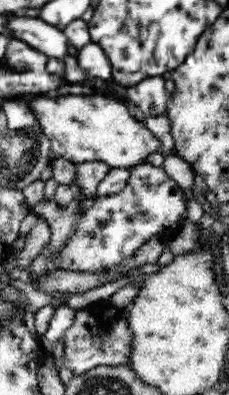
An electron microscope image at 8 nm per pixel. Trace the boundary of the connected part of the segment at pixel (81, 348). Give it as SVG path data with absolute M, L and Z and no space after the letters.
M132 301L122 307L106 303L89 303L75 310L75 320L71 328L64 333L63 365L73 372L73 375L83 375L90 369L103 366L125 366L130 363L133 334L129 328L130 305Z

